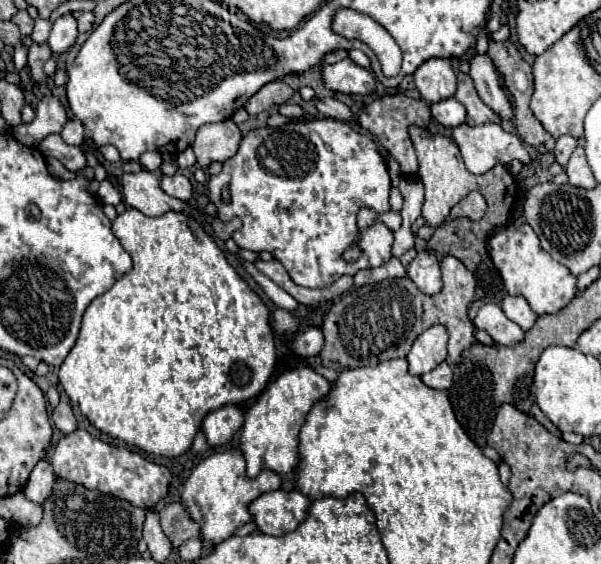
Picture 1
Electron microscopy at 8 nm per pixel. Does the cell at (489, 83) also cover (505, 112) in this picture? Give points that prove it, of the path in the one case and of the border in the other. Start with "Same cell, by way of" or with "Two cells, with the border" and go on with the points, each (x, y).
Same cell, by way of (497, 97)

